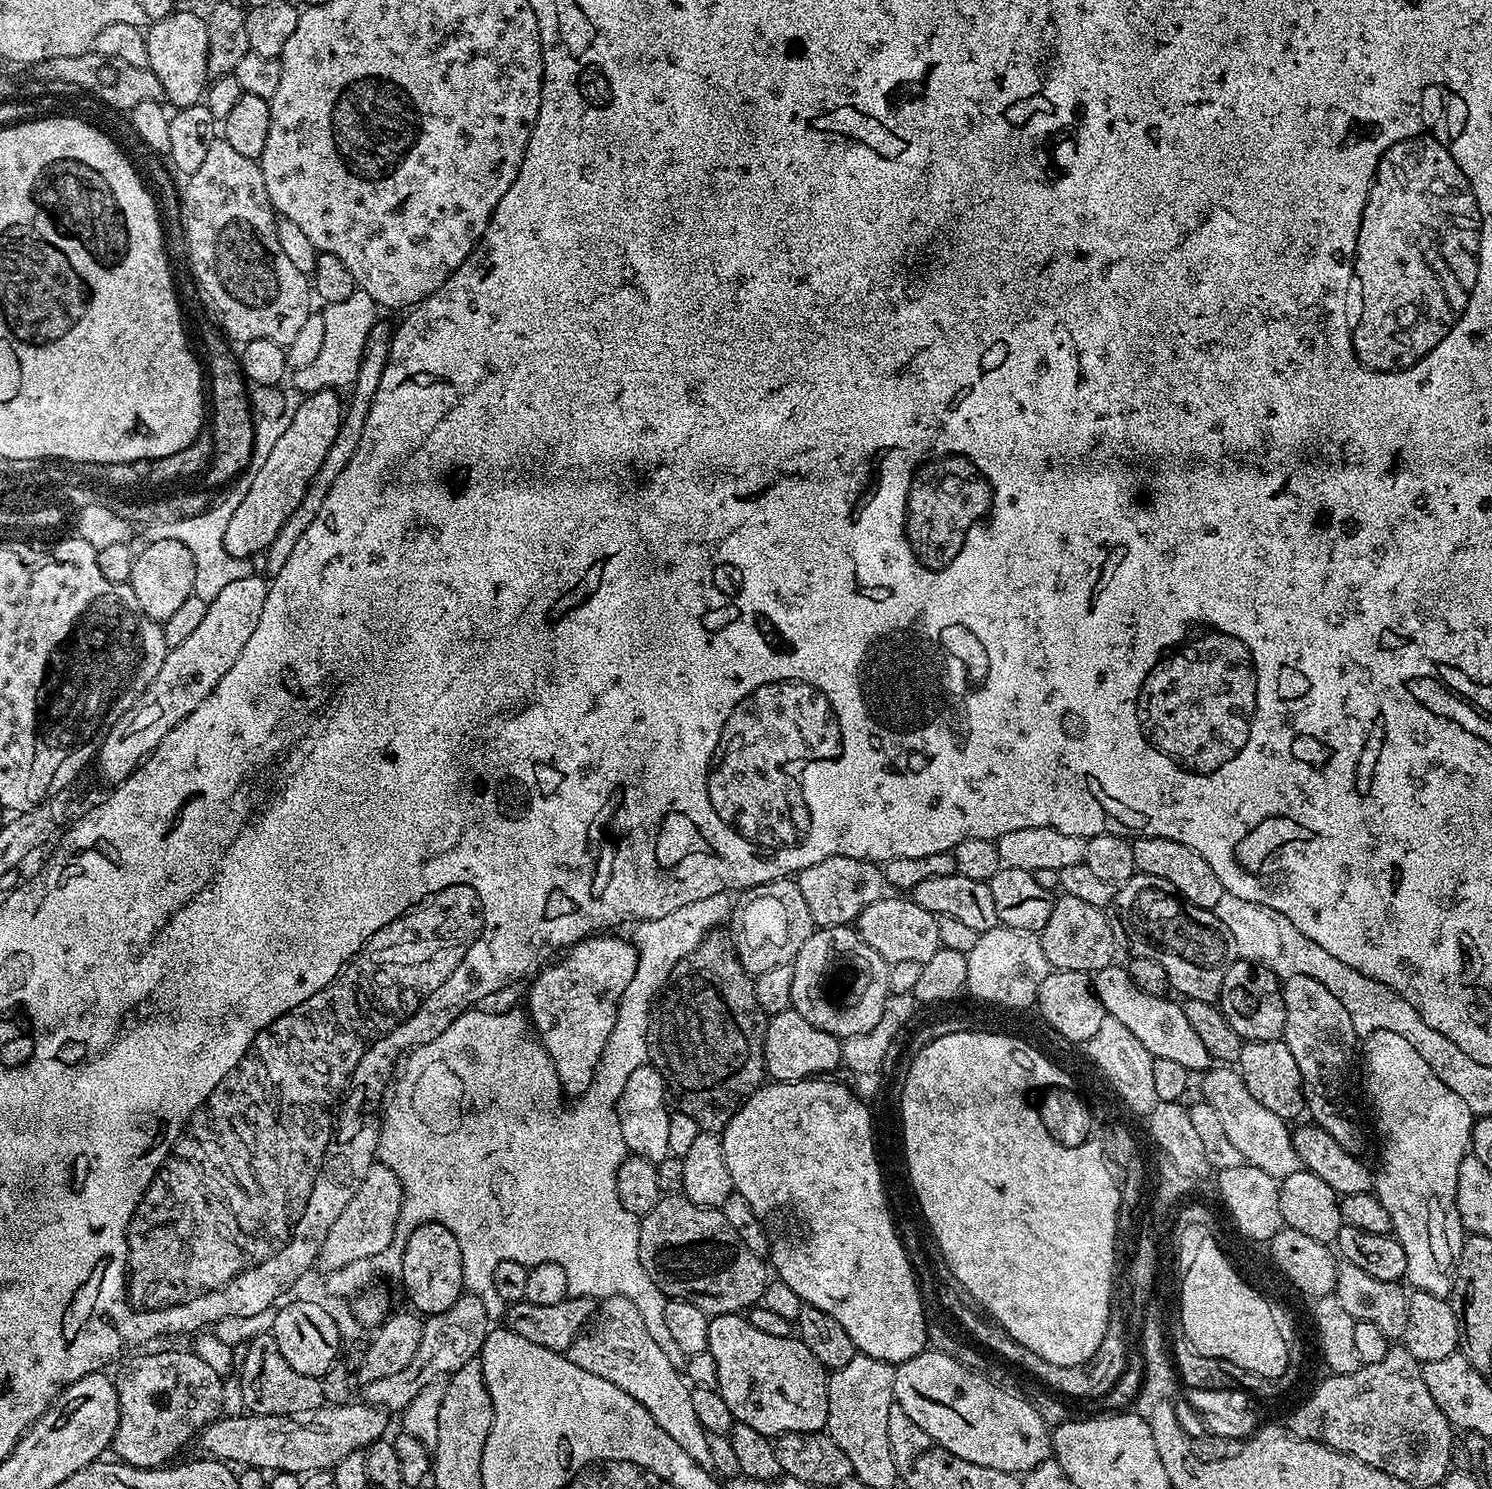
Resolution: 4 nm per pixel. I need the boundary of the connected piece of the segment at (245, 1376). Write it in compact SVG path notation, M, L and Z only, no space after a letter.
M271 1331L260 1332L248 1344L244 1352L244 1361L239 1361L240 1396L249 1413L253 1416L293 1416L302 1410L314 1410L325 1403L319 1379L306 1374L298 1374L286 1358L282 1358L282 1350L278 1350L278 1342Z

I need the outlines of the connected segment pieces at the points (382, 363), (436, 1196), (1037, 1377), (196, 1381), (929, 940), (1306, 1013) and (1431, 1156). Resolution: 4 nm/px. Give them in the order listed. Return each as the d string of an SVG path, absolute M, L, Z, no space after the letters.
M378 322L370 330L370 338L366 338L366 350L362 354L362 366L358 366L358 378L350 386L352 401L349 404L347 401L346 407L343 409L338 434L334 438L334 443L330 445L330 451L322 461L318 474L314 474L302 502L298 502L294 512L286 518L286 522L282 522L282 530L278 530L278 534L274 534L274 540L270 542L267 552L263 553L262 561L264 560L265 570L263 569L263 571L265 573L275 574L278 570L282 570L282 566L286 566L286 558L290 558L294 546L298 543L298 538L302 538L302 534L306 534L306 526L310 526L310 522L314 522L314 514L318 514L318 510L322 510L322 502L326 498L330 486L334 486L334 478L338 478L338 474L342 474L342 470L346 470L350 458L354 458L354 450L358 450L358 442L362 438L362 430L366 426L366 414L370 414L370 402L374 402L374 394L378 394L378 382L382 382L382 370L386 370L393 331L393 325L384 324L384 322Z
M719 892L716 895L711 895L710 898L704 898L702 902L690 902L689 905L682 906L681 909L671 914L666 914L663 918L643 920L637 923L634 930L636 934L632 936L637 954L639 955L636 972L632 980L630 980L630 984L626 987L622 998L619 1000L619 1006L616 1008L614 1030L611 1031L610 1038L606 1042L606 1050L598 1062L596 1073L592 1079L592 1085L580 1096L568 1102L572 1104L564 1104L566 1096L561 1089L556 1068L552 1065L548 1051L536 1039L530 1027L530 1021L523 1011L466 1011L458 1018L454 1018L454 1022L450 1022L450 1026L445 1032L438 1034L438 1038L434 1038L425 1044L420 1044L417 1048L413 1048L411 1052L407 1053L406 1059L403 1061L403 1064L405 1063L404 1069L402 1069L402 1064L398 1075L395 1077L394 1087L391 1089L391 1092L393 1091L392 1101L389 1104L387 1101L386 1107L383 1109L380 1122L380 1141L376 1144L376 1155L379 1163L390 1166L390 1170L394 1170L394 1174L404 1191L404 1201L400 1207L400 1216L396 1220L394 1238L390 1242L387 1253L376 1255L373 1259L359 1259L358 1262L348 1263L343 1268L330 1272L313 1266L305 1274L302 1274L300 1278L296 1278L291 1286L288 1287L284 1295L285 1299L287 1301L311 1302L316 1306L321 1306L322 1310L325 1310L330 1315L330 1318L334 1319L335 1325L338 1326L341 1347L345 1355L347 1353L354 1353L356 1348L357 1350L363 1349L368 1338L368 1332L365 1325L360 1324L356 1315L353 1314L352 1300L373 1287L372 1282L376 1276L376 1265L382 1266L388 1263L390 1259L392 1259L392 1262L398 1262L402 1258L406 1242L415 1228L423 1224L441 1224L442 1226L446 1226L446 1230L450 1230L450 1234L454 1234L454 1238L458 1238L458 1250L462 1250L462 1278L464 1279L465 1289L471 1295L482 1298L482 1306L486 1306L489 1317L503 1317L506 1312L504 1300L498 1298L498 1294L494 1290L494 1270L500 1263L522 1262L523 1264L531 1266L533 1264L541 1264L542 1262L558 1262L558 1266L562 1266L562 1270L566 1270L566 1286L568 1287L569 1297L587 1296L589 1298L603 1298L605 1296L621 1296L622 1298L630 1298L630 1302L634 1302L634 1306L638 1306L638 1310L642 1314L642 1322L646 1322L646 1330L650 1330L650 1338L654 1338L654 1342L658 1342L662 1354L666 1354L666 1358L670 1358L670 1366L683 1369L686 1363L686 1357L682 1354L682 1349L674 1343L672 1335L666 1330L666 1318L664 1317L665 1294L662 1290L658 1290L658 1286L654 1286L650 1274L646 1274L646 1270L638 1258L640 1221L637 1213L628 1212L626 1206L622 1206L622 1202L618 1198L616 1171L621 1162L624 1161L625 1156L629 1155L629 1151L626 1146L626 1138L622 1138L622 1126L618 1126L616 1103L622 1094L623 1087L626 1086L626 1079L630 1078L631 1074L634 1074L637 1064L640 1064L644 1058L644 1048L646 1048L646 1044L644 1044L644 1030L646 1030L644 1010L646 1010L646 1002L648 1002L650 994L656 991L658 984L664 980L664 976L672 972L672 967L676 962L680 962L686 954L690 954L691 950L696 949L704 941L708 933L721 927L722 925L720 924L723 921L725 923L731 917L734 902L730 899L732 898L729 893Z
M1109 1320L1107 1340L1104 1340L1103 1347L1099 1347L1100 1356L1097 1356L1095 1361L1087 1360L1078 1366L1054 1366L1054 1362L1046 1362L1046 1358L1038 1358L1038 1354L1034 1354L1034 1350L1026 1350L1026 1346L1022 1346L1017 1340L1010 1338L1008 1332L992 1322L986 1322L984 1327L980 1328L979 1343L989 1353L997 1352L1001 1356L997 1356L1001 1361L1007 1362L1009 1365L1017 1364L1018 1367L1025 1368L1028 1371L1025 1373L1031 1379L1039 1382L1053 1393L1064 1398L1073 1396L1076 1400L1092 1400L1092 1402L1096 1402L1111 1390L1114 1382L1118 1382L1118 1378L1128 1361L1130 1345L1126 1342L1126 1334L1120 1331L1120 1324L1123 1321Z
M195 1351L188 1352L148 1352L145 1356L136 1356L120 1373L114 1376L115 1386L117 1390L118 1406L120 1407L120 1421L118 1422L117 1432L112 1438L111 1451L123 1463L134 1466L135 1468L162 1468L169 1462L175 1461L176 1456L188 1443L195 1441L200 1433L221 1415L220 1407L224 1404L224 1383L225 1381L210 1366L206 1366L206 1362L202 1362L202 1358L196 1355Z
M888 894L866 906L866 910L862 910L854 922L855 927L862 942L866 942L866 946L870 946L870 950L874 950L888 964L918 962L924 965L941 948L936 916L930 910L922 910L922 906L918 906L915 900L903 900L900 896L903 895Z
M1306 974L1289 976L1283 981L1284 1005L1286 1006L1286 1022L1282 1037L1286 1046L1290 1046L1290 1054L1294 1054L1294 1063L1298 1065L1298 1074L1302 1074L1304 1083L1304 1107L1311 1123L1317 1124L1342 1150L1363 1153L1364 1148L1364 1120L1360 1117L1360 1108L1348 1089L1348 1079L1352 1076L1352 1055L1358 1052L1358 1037L1354 1030L1354 1022L1350 1022L1350 1014L1346 1014L1346 1006L1322 986L1314 978Z
M1378 1030L1374 1034L1363 1037L1362 1056L1363 1052L1364 1076L1368 1079L1368 1096L1372 1099L1372 1112L1376 1115L1376 1132L1380 1135L1380 1165L1375 1165L1374 1168L1376 1197L1380 1199L1382 1206L1386 1206L1386 1214L1390 1214L1392 1219L1392 1232L1396 1237L1396 1241L1402 1246L1402 1250L1406 1250L1407 1283L1412 1283L1411 1287L1421 1292L1447 1297L1452 1290L1454 1245L1458 1240L1458 1236L1455 1236L1452 1232L1458 1232L1458 1234L1464 1232L1464 1223L1460 1221L1458 1206L1456 1205L1458 1166L1462 1166L1462 1158L1469 1155L1470 1152L1474 1113L1470 1110L1470 1106L1466 1106L1466 1102L1462 1102L1462 1098L1458 1098L1458 1094L1454 1094L1454 1090L1450 1090L1450 1086L1446 1086L1446 1082L1442 1082L1442 1078L1438 1078L1438 1074L1434 1074L1434 1070L1430 1070L1430 1066L1426 1066L1422 1054L1418 1054L1418 1050L1414 1050L1414 1046L1410 1046L1410 1042L1406 1042L1406 1038L1401 1038L1399 1034L1393 1034L1391 1030Z

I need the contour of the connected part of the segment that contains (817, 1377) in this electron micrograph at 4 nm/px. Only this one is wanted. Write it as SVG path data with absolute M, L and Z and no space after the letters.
M733 1314L730 1316L713 1316L708 1322L708 1350L710 1354L714 1354L714 1362L718 1365L718 1391L722 1398L725 1399L730 1412L733 1414L735 1423L751 1426L753 1430L758 1430L758 1434L775 1438L781 1436L783 1432L823 1432L828 1423L828 1378L829 1373L818 1362L818 1358L814 1358L814 1354L810 1354L810 1350L806 1350L806 1346L795 1335L775 1336L774 1334L766 1334L763 1330L758 1330L754 1326L750 1326L750 1322L743 1315Z

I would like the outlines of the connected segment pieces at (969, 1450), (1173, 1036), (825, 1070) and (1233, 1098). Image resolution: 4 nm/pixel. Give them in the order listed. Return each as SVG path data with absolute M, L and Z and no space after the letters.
M939 1350L920 1352L914 1358L895 1365L895 1369L894 1403L902 1406L902 1410L910 1414L911 1420L922 1426L922 1430L926 1430L926 1434L930 1434L938 1446L950 1450L950 1454L971 1464L1003 1472L1029 1472L1049 1459L1052 1451L1050 1426L1038 1414L1038 1410L1034 1410L1034 1406L1026 1403L1015 1391L1000 1387L987 1376L973 1372L962 1362Z
M1116 962L1095 973L1094 987L1105 1013L1122 1022L1122 1026L1126 1026L1126 1030L1130 1030L1130 1034L1134 1034L1134 1038L1146 1046L1153 1058L1171 1058L1181 1066L1186 1066L1192 1074L1203 1073L1209 1067L1210 1057L1206 1046L1202 1046L1198 1033L1190 1027L1190 1022L1186 1022L1183 1007L1179 1003L1175 1004L1172 998L1151 996L1146 994L1146 990L1138 990L1127 967L1120 965L1119 968Z
M795 1010L780 1012L768 1021L764 1035L764 1071L773 1081L806 1080L819 1077L821 1074L832 1074L841 1067L841 1041L835 1036L810 1026L802 1014Z
M1212 1066L1203 1073L1203 1099L1214 1110L1218 1110L1218 1118L1222 1118L1230 1142L1238 1149L1241 1161L1245 1164L1258 1166L1258 1170L1266 1170L1277 1182L1285 1180L1290 1174L1301 1171L1302 1165L1298 1158L1298 1150L1294 1150L1289 1125L1278 1114L1266 1110L1250 1090L1242 1082L1239 1071L1228 1066Z

